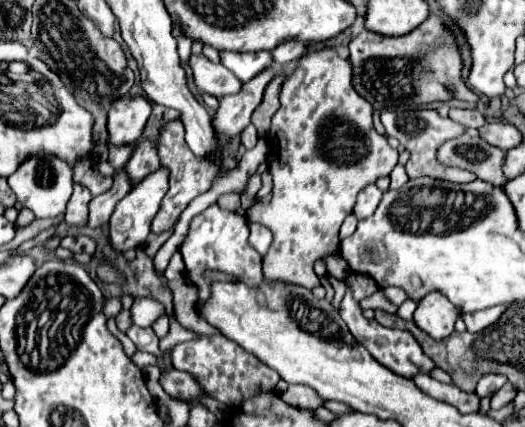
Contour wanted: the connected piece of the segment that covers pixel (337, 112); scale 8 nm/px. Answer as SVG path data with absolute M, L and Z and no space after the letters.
M310 48L286 76L280 88L280 108L272 116L272 128L268 132L268 166L274 178L272 200L270 204L262 204L262 208L248 210L248 218L266 226L274 236L274 242L264 256L266 284L296 284L306 290L322 286L312 270L314 262L338 250L338 230L342 220L352 212L356 194L366 184L390 174L396 162L398 152L372 126L372 104L352 86L352 64L342 60L334 48Z

